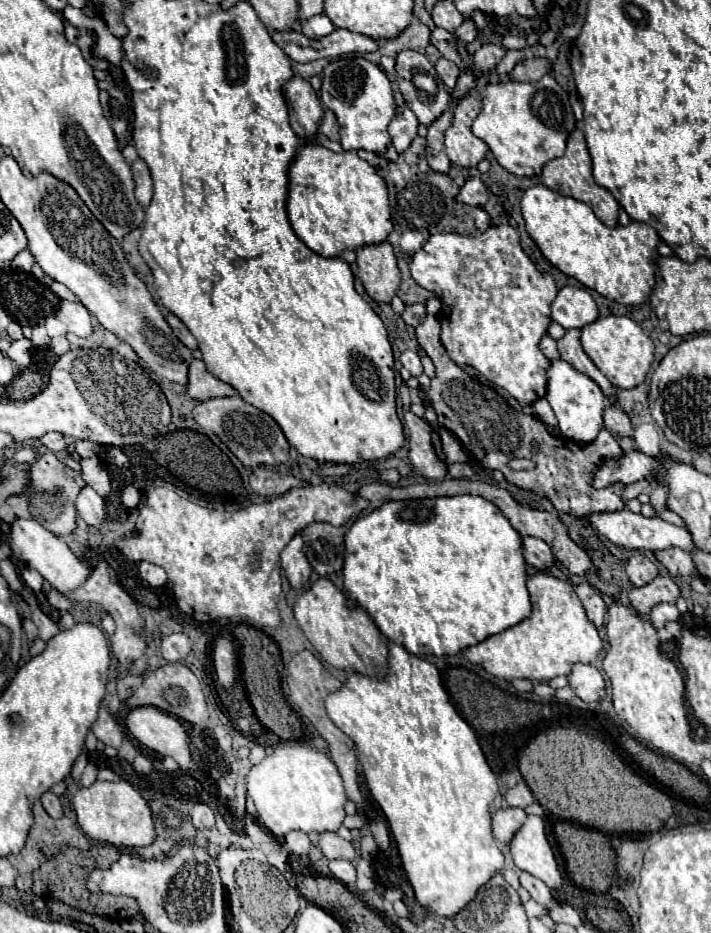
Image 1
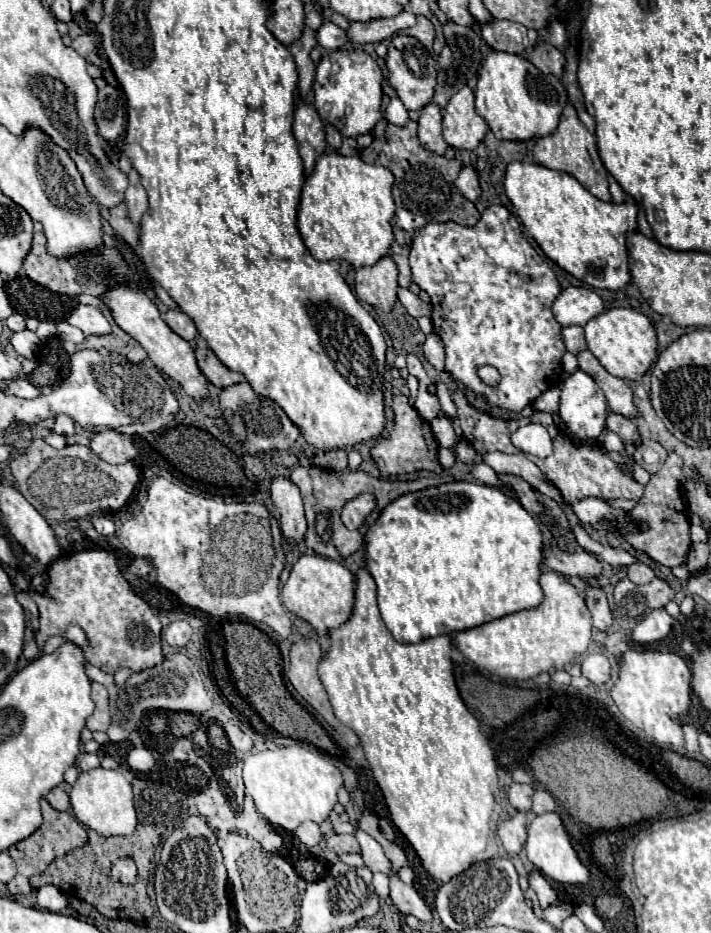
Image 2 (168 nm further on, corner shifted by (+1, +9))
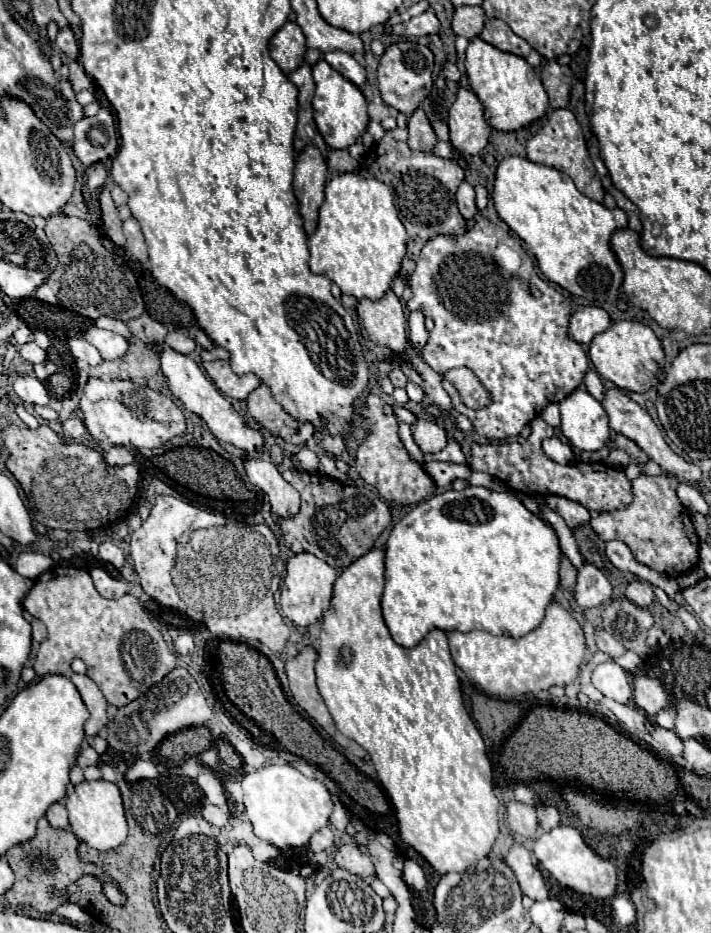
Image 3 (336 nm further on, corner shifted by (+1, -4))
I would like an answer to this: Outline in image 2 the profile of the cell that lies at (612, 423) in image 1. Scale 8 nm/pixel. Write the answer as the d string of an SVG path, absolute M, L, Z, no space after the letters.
M609 412L607 416L607 428L615 432L625 444L641 444L641 436L637 430L637 424L631 418L621 418L621 414Z

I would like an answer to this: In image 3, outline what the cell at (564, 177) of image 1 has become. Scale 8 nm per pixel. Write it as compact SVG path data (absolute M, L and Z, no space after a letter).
M555 109L555 111L551 111L551 115L547 115L547 123L537 131L537 135L533 139L527 141L527 159L533 163L553 167L553 169L569 175L575 181L575 187L585 197L589 197L597 203L603 203L603 197L605 197L603 185L589 159L589 151L587 151L581 127L569 109Z

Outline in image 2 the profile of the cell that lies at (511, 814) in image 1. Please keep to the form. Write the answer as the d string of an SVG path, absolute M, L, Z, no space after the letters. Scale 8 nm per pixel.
M517 812L515 816L511 816L509 820L499 824L499 838L505 846L507 852L511 854L519 854L523 850L525 838L527 838L527 826L525 826L525 814Z

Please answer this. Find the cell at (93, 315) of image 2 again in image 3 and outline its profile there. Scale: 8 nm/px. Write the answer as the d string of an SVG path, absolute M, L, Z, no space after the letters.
M91 325L83 339L87 343L91 343L93 347L97 347L97 351L101 353L101 357L105 361L111 361L111 359L119 359L127 353L127 339L113 333L113 331L105 331L105 329L99 329L95 325Z

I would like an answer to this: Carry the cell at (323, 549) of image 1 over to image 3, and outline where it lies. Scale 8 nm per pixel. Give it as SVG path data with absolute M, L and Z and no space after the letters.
M297 469L285 471L283 479L291 483L301 495L299 515L291 519L279 519L285 545L293 553L309 551L331 567L345 569L369 549L373 549L375 539L393 521L389 505L375 491L369 491L365 487L339 483L319 473L299 473Z

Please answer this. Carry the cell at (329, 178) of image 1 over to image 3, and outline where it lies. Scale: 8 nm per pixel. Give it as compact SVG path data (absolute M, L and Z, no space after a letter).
M341 173L325 185L325 201L319 207L317 229L313 235L309 235L309 267L313 273L325 275L333 283L337 283L343 293L359 299L369 297L375 301L385 295L385 291L391 287L393 277L401 269L401 259L405 257L405 243L407 233L393 205L393 189L377 179L363 179L355 173Z

